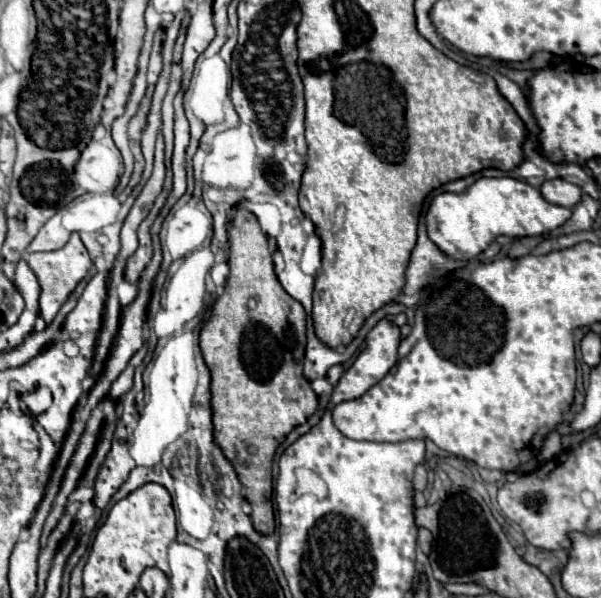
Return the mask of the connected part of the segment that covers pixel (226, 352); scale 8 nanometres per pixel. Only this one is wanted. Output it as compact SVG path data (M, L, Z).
M237 207L231 231L229 231L231 251L229 251L229 267L231 273L225 283L225 291L217 297L211 317L201 329L201 351L203 359L211 371L211 405L213 405L213 427L215 441L223 449L225 457L233 463L241 483L245 485L245 497L253 507L253 525L259 533L269 535L275 531L273 503L271 503L271 465L273 455L287 433L305 423L309 415L317 411L317 395L311 387L311 381L303 375L303 359L305 359L305 309L299 301L295 301L279 283L275 275L275 265L269 251L267 235L263 233L257 217Z

